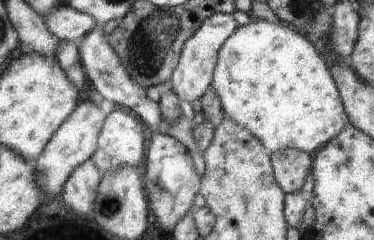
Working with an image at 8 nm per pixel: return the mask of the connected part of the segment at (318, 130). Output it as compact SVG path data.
M254 20L239 26L220 47L211 82L226 117L246 128L260 142L266 154L294 149L314 154L349 123L348 114L329 66L321 52L306 37L282 22Z

